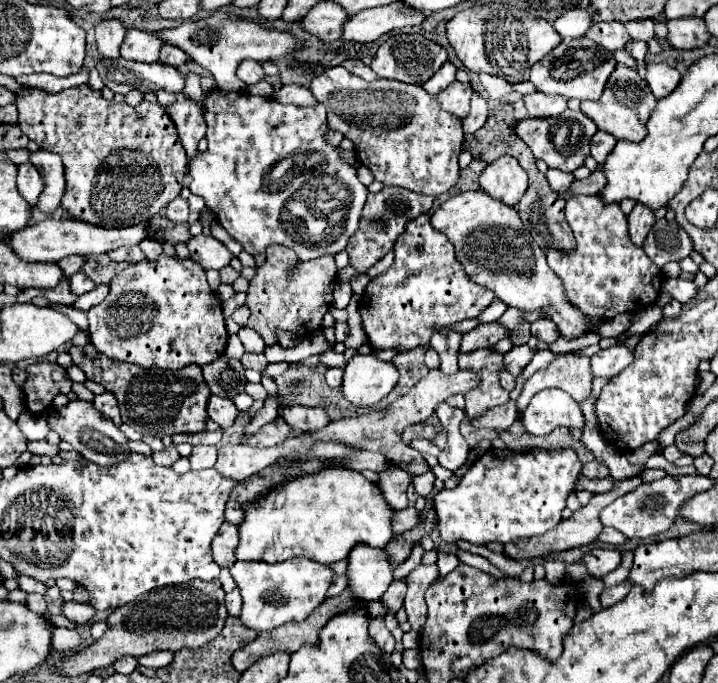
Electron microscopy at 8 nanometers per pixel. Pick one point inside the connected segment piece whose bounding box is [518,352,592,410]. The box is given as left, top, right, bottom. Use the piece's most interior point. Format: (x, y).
(568, 371)

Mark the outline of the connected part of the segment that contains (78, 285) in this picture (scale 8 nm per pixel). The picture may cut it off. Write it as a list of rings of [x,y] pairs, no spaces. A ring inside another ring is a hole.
[[[76,272],[72,278],[70,278],[70,286],[72,286],[72,292],[74,294],[86,294],[88,290],[92,290],[96,284],[92,284],[92,280],[88,276],[84,276],[82,272]]]

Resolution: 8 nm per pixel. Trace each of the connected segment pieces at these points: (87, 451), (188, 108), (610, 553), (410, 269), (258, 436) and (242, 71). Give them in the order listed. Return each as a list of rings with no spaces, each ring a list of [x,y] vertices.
[[[70,400],[66,406],[60,408],[48,408],[44,412],[44,418],[50,426],[50,430],[54,430],[64,442],[70,442],[72,448],[82,454],[86,460],[92,460],[94,464],[116,464],[120,460],[124,460],[124,456],[128,456],[128,438],[118,430],[118,426],[112,424],[112,420],[108,420],[106,416],[102,416],[92,402],[86,400]]]
[[[180,96],[178,102],[164,106],[164,110],[176,124],[178,136],[182,140],[182,146],[184,146],[188,158],[192,158],[196,154],[198,142],[206,134],[206,122],[204,122],[204,112],[202,112],[200,102]]]
[[[594,548],[582,560],[591,576],[602,578],[620,566],[622,554],[618,548]]]
[[[424,212],[406,224],[404,234],[394,244],[392,268],[374,278],[360,298],[358,310],[372,348],[408,352],[426,346],[436,326],[476,318],[494,300],[494,292],[468,280],[452,244],[448,244],[446,236],[440,236],[430,218],[432,214]]]
[[[274,420],[266,426],[262,426],[250,440],[250,446],[274,446],[284,442],[286,438],[292,436],[292,428],[288,428],[288,424],[284,420]]]
[[[244,60],[244,62],[238,66],[238,78],[240,78],[244,84],[252,86],[252,84],[256,84],[256,82],[260,82],[260,80],[264,78],[262,66],[260,66],[258,62],[254,62],[254,60]]]

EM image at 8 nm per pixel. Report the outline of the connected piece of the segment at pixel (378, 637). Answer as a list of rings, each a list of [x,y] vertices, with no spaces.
[[[372,620],[368,626],[368,634],[370,638],[388,654],[392,654],[394,650],[394,636],[390,634],[390,630],[384,626],[384,620]]]

